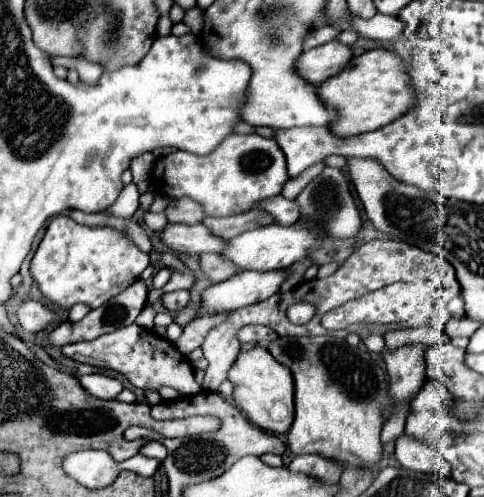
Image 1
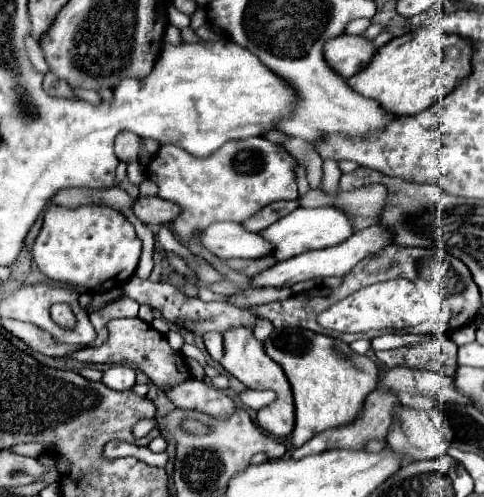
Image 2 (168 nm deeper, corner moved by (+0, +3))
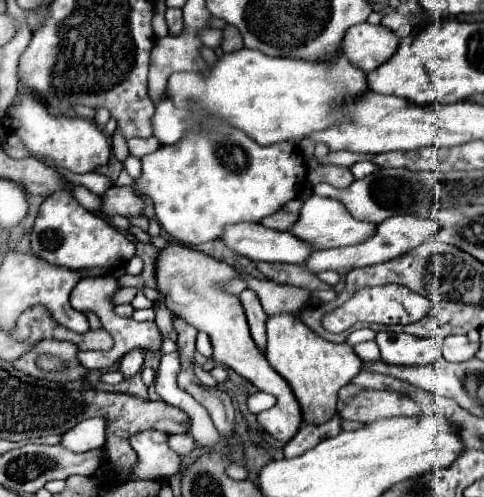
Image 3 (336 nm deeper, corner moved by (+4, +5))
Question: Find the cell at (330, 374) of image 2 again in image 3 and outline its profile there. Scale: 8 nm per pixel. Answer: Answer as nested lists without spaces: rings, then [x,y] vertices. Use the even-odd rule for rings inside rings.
[[[276,313],[266,321],[268,345],[266,359],[268,363],[290,383],[300,407],[304,423],[326,423],[336,415],[338,389],[352,381],[362,371],[362,361],[348,343],[330,343],[310,331],[308,325],[302,325],[292,313]]]

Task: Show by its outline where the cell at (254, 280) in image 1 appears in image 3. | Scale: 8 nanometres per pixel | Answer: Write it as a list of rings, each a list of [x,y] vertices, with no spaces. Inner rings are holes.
[[[398,215],[398,217],[390,217],[386,221],[382,221],[376,229],[376,233],[358,245],[350,245],[350,247],[336,247],[336,249],[322,249],[312,253],[312,257],[304,263],[304,267],[312,273],[320,273],[320,271],[336,271],[342,277],[346,273],[350,273],[356,267],[366,267],[366,265],[376,265],[376,263],[384,263],[390,259],[396,259],[412,249],[416,249],[418,245],[422,245],[424,241],[428,241],[430,237],[434,237],[438,233],[440,225],[434,219],[426,219],[426,217],[416,217],[416,215]]]

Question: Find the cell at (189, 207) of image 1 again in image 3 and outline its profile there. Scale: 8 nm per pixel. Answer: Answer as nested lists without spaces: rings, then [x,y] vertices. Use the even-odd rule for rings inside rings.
[[[110,187],[102,197],[102,213],[106,217],[124,215],[124,217],[138,217],[142,215],[144,201],[140,195],[134,193],[132,187]]]

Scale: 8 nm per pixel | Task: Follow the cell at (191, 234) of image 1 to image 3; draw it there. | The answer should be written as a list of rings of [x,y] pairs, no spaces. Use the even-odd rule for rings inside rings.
[[[238,223],[226,227],[222,239],[236,253],[252,261],[302,265],[314,247],[292,233],[268,229],[260,223]]]

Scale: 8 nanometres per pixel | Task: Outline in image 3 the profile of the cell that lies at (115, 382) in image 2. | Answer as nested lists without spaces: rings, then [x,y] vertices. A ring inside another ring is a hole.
[[[132,349],[120,361],[120,371],[124,373],[124,377],[132,377],[134,373],[138,373],[142,369],[142,363],[144,363],[144,351],[142,349]]]

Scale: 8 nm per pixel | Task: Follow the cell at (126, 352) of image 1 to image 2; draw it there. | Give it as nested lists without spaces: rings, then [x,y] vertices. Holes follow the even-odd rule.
[[[138,317],[136,319],[114,319],[108,323],[108,331],[110,335],[104,345],[78,349],[72,353],[72,357],[82,363],[128,363],[136,367],[138,371],[142,371],[150,379],[150,383],[156,385],[158,389],[174,387],[174,385],[180,385],[192,379],[182,353],[174,351],[170,343],[166,341],[166,337],[160,331],[156,331],[150,323],[144,323]]]

